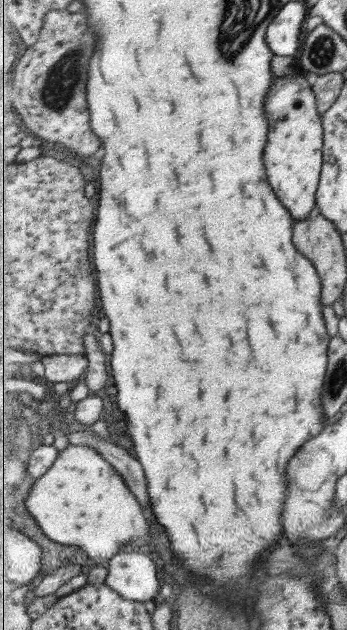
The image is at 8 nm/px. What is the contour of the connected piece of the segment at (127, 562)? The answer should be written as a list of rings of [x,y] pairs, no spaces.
[[[126,546],[116,558],[109,560],[106,566],[108,574],[105,581],[123,598],[147,603],[158,596],[161,586],[157,578],[157,564],[136,546]]]

